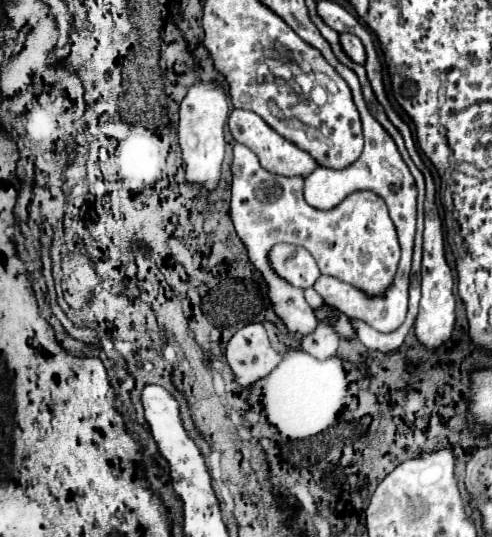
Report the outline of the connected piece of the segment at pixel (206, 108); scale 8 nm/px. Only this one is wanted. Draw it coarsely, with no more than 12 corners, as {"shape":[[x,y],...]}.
{"shape":[[192,85],[178,135],[186,179],[214,189],[224,159],[226,91]]}

